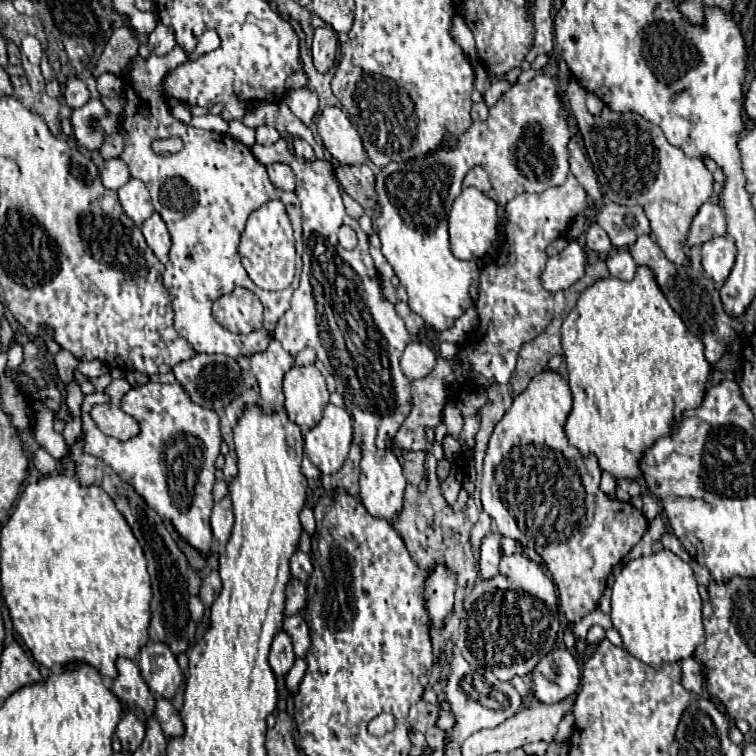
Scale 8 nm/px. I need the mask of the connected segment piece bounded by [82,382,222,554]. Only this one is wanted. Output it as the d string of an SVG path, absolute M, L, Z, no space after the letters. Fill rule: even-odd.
M148 382L148 384L142 384L142 386L134 386L122 398L120 408L122 408L122 412L130 414L140 424L140 434L126 440L126 442L120 442L112 436L106 436L104 432L100 432L96 422L90 418L92 406L102 404L102 402L110 402L110 398L102 392L94 392L94 394L88 394L84 398L84 404L82 404L84 452L90 452L92 456L98 456L100 460L104 460L118 476L122 476L122 480L126 480L146 500L146 504L152 510L156 510L162 518L168 518L174 524L174 528L178 530L178 534L190 546L194 546L200 554L208 554L210 542L212 542L210 512L212 512L212 506L214 506L214 502L212 502L212 486L214 486L214 472L216 472L214 462L220 454L220 442L222 442L222 438L220 438L220 420L218 420L216 412L194 404L178 382L176 384Z

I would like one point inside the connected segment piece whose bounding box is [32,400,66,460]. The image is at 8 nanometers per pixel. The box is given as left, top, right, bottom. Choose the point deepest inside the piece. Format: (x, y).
(53, 442)

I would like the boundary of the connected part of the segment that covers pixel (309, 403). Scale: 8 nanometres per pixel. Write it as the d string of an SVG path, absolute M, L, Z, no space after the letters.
M294 366L284 376L284 408L288 418L302 430L314 428L322 420L322 412L328 404L328 390L324 376L316 366Z

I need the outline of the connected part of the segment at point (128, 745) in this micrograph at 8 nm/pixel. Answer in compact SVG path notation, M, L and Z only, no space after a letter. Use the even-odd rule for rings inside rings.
M126 712L116 726L116 736L122 742L124 752L134 752L144 740L144 724L132 712Z

